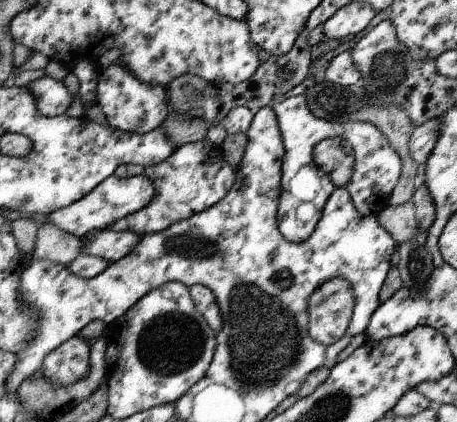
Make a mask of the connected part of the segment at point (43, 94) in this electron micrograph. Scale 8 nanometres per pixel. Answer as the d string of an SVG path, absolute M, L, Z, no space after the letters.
M49 76L37 80L31 77L25 84L37 98L38 108L45 117L62 116L69 109L73 99L77 98L69 93L63 81Z

